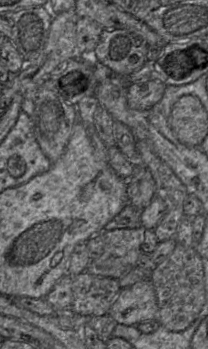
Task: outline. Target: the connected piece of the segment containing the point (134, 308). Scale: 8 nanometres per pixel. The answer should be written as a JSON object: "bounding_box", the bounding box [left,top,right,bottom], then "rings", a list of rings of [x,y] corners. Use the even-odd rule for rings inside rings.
{"bounding_box":[108,278,157,326],"rings":[[[149,278],[127,288],[121,288],[108,315],[118,324],[137,326],[157,319],[157,298]]]}

